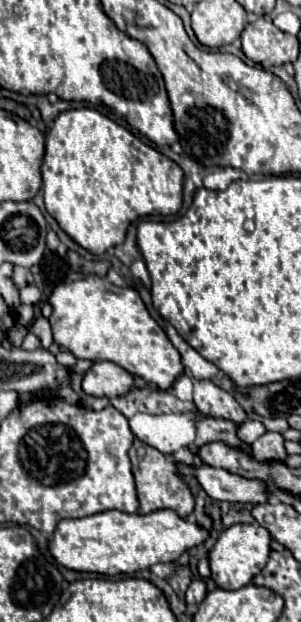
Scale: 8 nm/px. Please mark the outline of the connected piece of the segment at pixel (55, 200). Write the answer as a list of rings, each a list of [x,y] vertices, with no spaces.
[[[75,108],[61,112],[45,138],[45,156],[41,164],[43,198],[47,212],[57,220],[61,230],[81,248],[95,256],[107,252],[125,240],[129,224],[141,216],[167,216],[181,208],[183,170],[155,148],[143,144],[127,128],[93,108]]]

